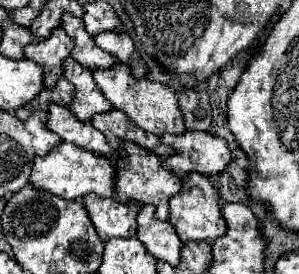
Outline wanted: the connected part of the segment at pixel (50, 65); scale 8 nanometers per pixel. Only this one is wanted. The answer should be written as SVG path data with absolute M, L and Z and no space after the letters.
M56 27L48 39L36 45L28 45L28 49L24 49L24 57L38 63L44 69L44 85L54 87L62 75L62 61L70 55L72 45L74 43L66 31Z

